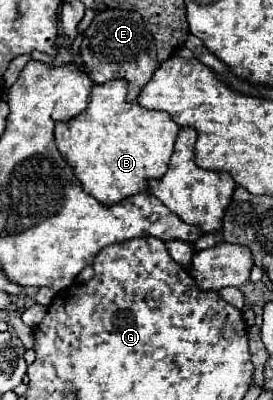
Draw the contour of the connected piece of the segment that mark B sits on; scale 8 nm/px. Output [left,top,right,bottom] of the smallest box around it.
[55,80,179,204]

